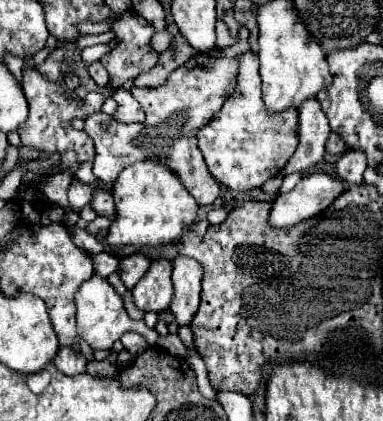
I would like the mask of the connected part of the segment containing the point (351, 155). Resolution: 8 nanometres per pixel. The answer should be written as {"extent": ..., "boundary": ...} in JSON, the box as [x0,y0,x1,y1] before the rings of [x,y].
{"extent":[337,150,367,184],"boundary":[[[347,150],[337,160],[337,176],[347,184],[361,184],[363,172],[367,168],[367,158],[359,150]]]}

